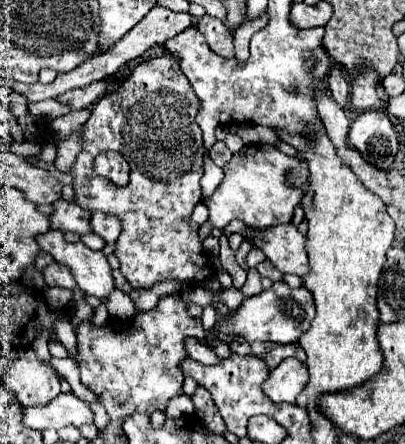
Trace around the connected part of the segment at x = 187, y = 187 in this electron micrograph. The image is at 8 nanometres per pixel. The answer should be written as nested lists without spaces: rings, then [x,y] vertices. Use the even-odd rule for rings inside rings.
[[[164,54],[160,58],[142,62],[134,72],[110,94],[104,94],[94,106],[88,122],[82,126],[82,150],[70,170],[74,182],[76,204],[88,212],[100,210],[112,214],[120,220],[122,232],[116,240],[116,258],[120,262],[120,272],[132,288],[152,288],[156,282],[178,280],[190,286],[202,284],[214,274],[214,268],[208,262],[208,252],[202,248],[198,238],[198,224],[190,222],[194,206],[200,202],[200,178],[202,178],[202,132],[196,124],[196,114],[200,102],[190,88],[188,78],[180,70],[180,60],[174,54]],[[116,150],[120,152],[132,168],[130,184],[120,188],[108,178],[102,178],[94,172],[92,162],[100,152]]]

